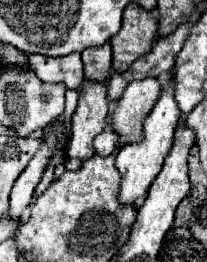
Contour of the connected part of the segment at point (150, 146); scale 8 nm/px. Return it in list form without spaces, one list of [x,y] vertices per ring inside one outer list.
[[[170,79],[164,89],[162,95],[158,99],[158,103],[154,105],[152,113],[148,115],[146,123],[144,123],[144,139],[140,143],[132,143],[126,147],[120,147],[118,155],[116,155],[116,169],[122,175],[120,181],[120,193],[118,193],[118,201],[122,207],[136,207],[138,209],[138,199],[146,197],[152,181],[156,179],[156,175],[162,169],[164,157],[168,155],[172,141],[174,141],[174,131],[176,131],[176,123],[180,119],[180,109],[176,107],[176,99],[174,99],[174,81]]]

